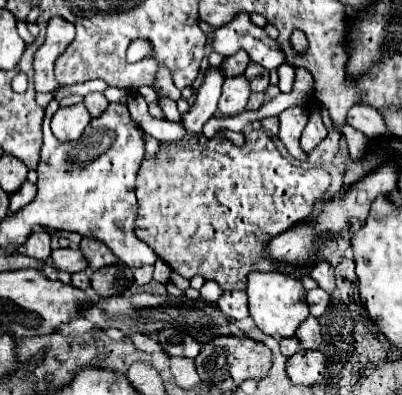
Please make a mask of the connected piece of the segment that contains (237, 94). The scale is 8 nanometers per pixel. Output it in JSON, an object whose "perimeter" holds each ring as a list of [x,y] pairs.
{"perimeter":[[[244,76],[228,78],[228,80],[224,82],[224,90],[222,90],[222,96],[220,96],[218,110],[220,110],[224,116],[240,114],[240,112],[244,112],[250,94],[252,94],[250,82],[248,82]]]}

